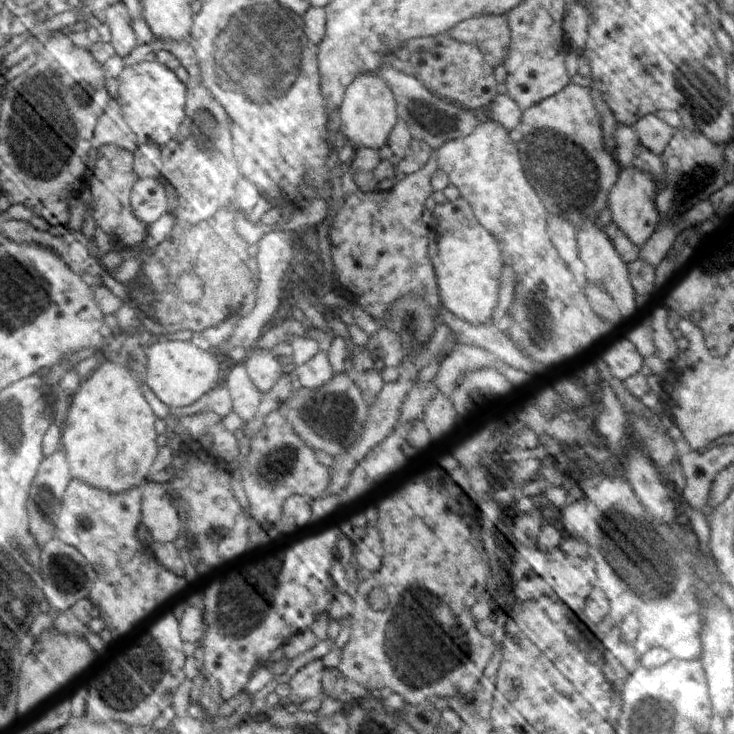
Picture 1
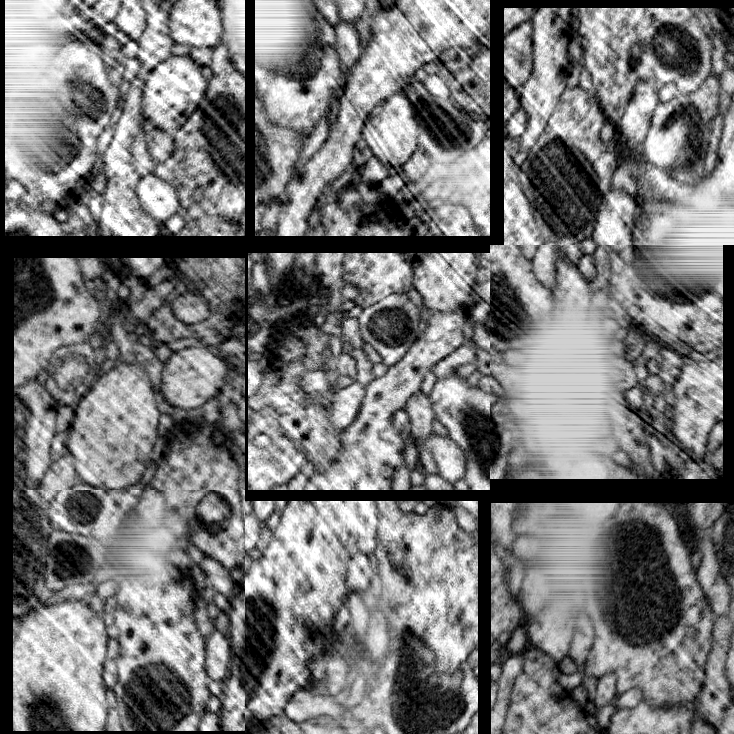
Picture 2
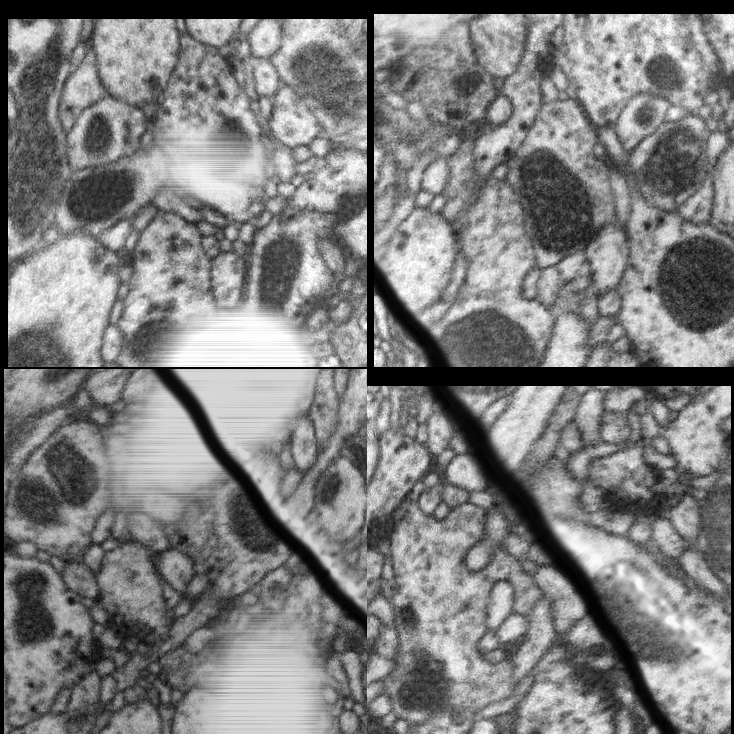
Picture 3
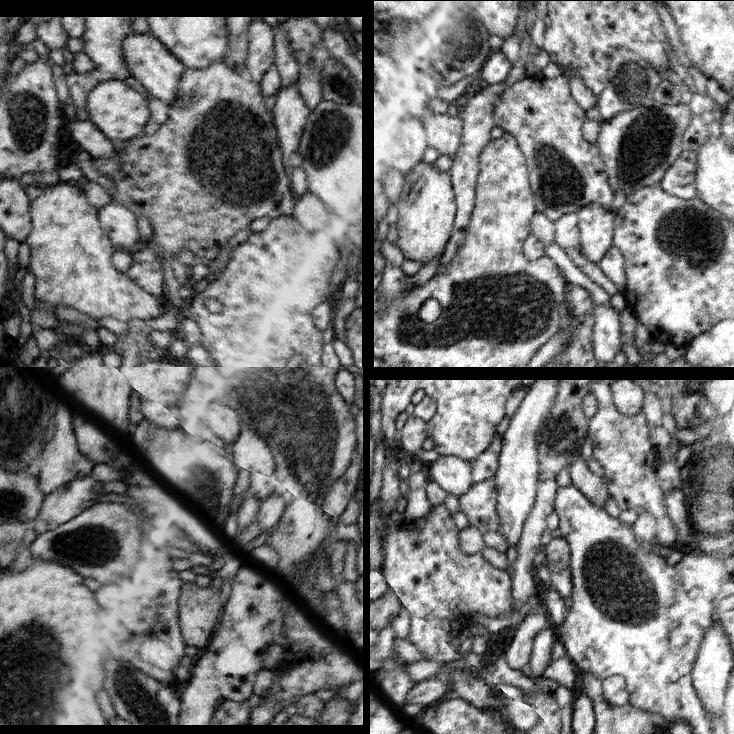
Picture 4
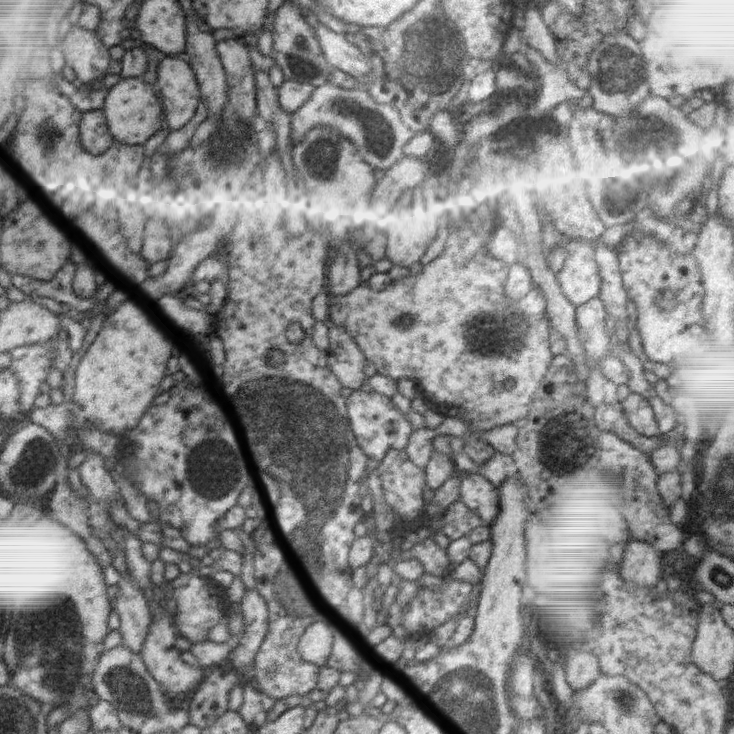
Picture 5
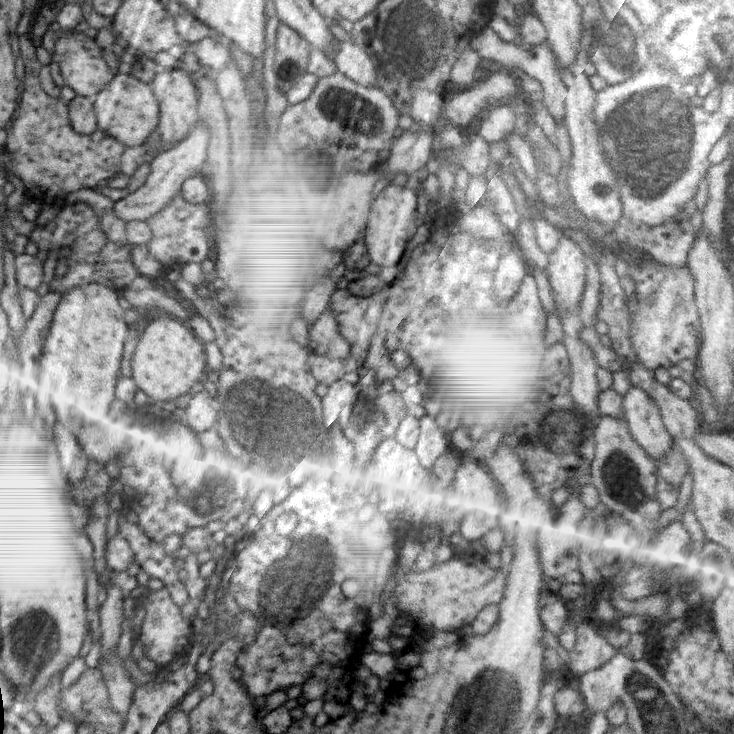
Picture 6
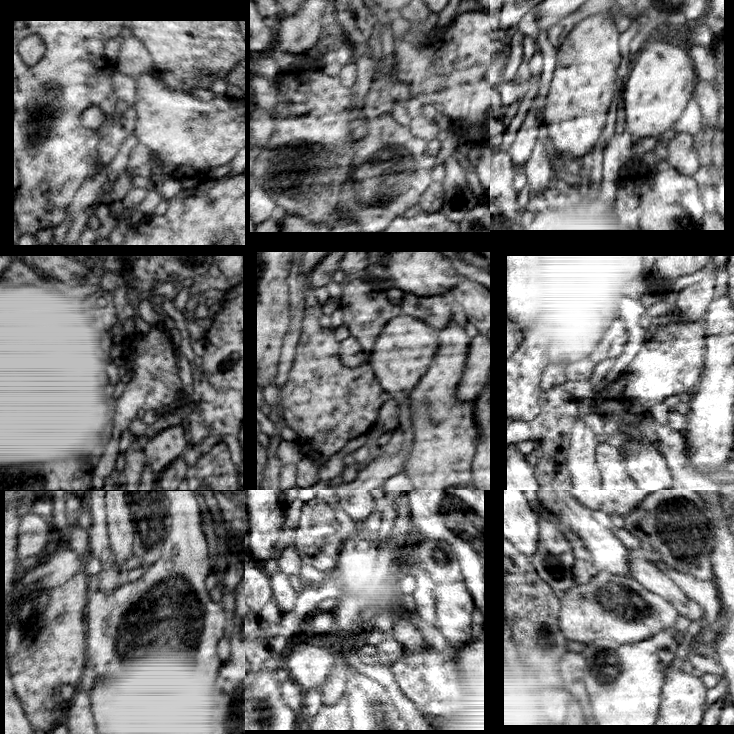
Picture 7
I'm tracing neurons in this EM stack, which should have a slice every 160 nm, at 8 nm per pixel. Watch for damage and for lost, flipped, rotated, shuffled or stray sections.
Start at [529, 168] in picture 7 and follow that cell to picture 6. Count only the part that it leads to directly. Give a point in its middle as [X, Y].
[74, 462]

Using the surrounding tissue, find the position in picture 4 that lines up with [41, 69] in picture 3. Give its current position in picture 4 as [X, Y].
[16, 450]

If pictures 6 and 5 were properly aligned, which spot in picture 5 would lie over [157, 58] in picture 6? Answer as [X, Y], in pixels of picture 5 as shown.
[163, 57]

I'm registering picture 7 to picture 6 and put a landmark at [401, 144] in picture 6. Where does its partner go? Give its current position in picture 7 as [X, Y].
[694, 640]

